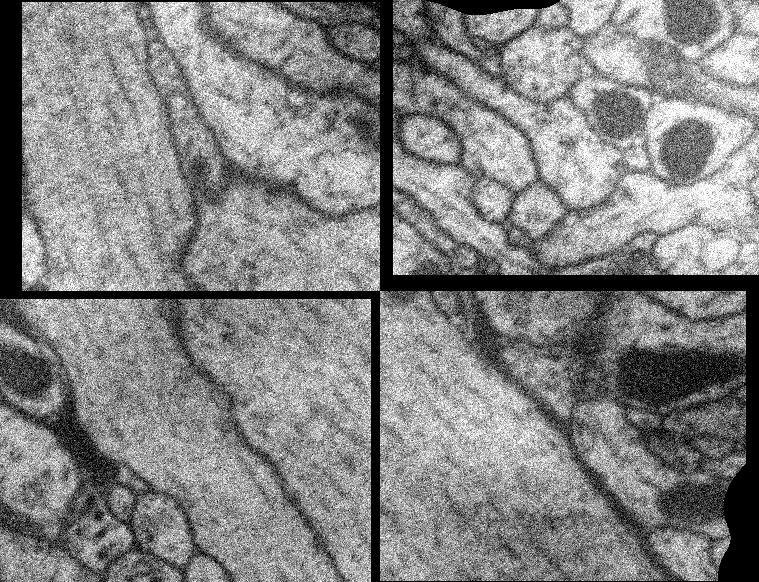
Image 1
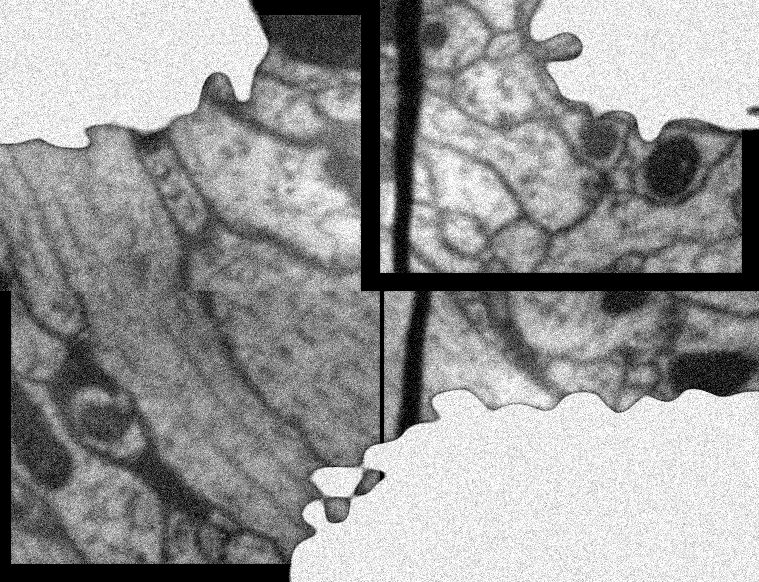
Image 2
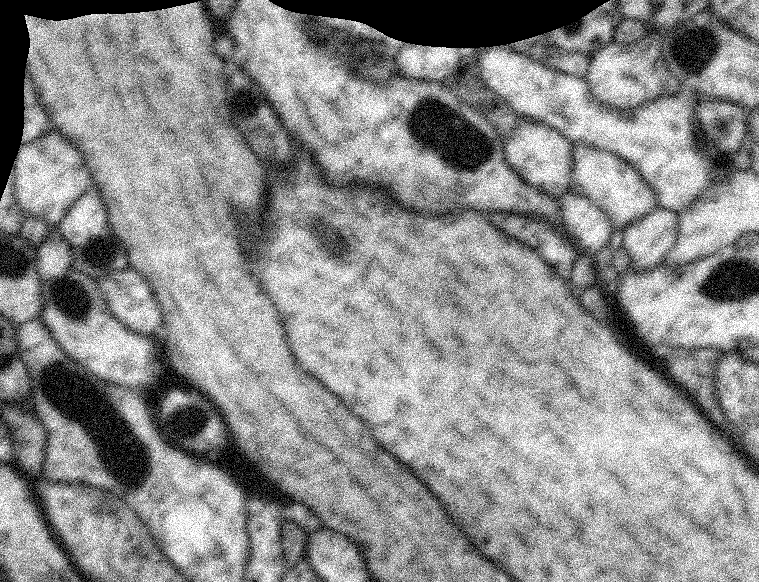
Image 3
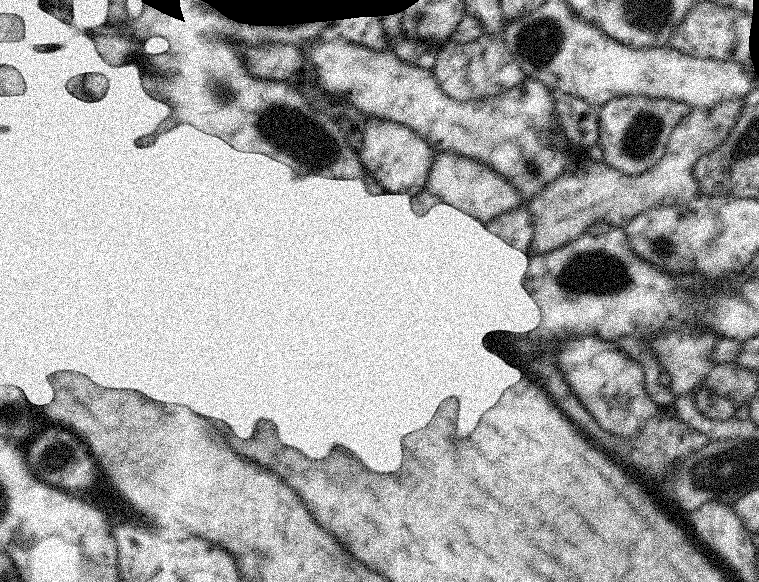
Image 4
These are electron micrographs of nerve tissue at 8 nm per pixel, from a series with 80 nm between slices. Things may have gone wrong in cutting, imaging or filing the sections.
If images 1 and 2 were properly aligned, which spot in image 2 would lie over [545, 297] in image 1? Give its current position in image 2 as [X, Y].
[581, 306]

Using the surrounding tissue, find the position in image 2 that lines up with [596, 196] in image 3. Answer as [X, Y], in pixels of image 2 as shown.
[466, 210]

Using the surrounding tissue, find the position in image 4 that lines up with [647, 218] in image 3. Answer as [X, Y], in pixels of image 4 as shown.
[500, 214]

